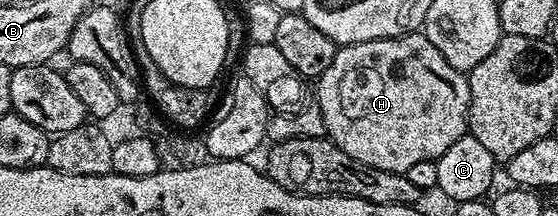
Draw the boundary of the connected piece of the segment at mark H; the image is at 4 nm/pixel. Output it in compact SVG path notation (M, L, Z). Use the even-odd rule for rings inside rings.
M422 32L407 33L404 37L390 37L336 48L333 63L317 78L317 100L321 115L325 115L327 137L345 155L353 155L357 163L381 167L381 171L407 173L409 167L422 161L438 161L457 139L468 132L469 83L465 74L454 69L429 43Z

